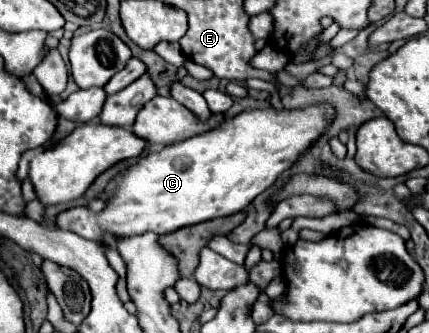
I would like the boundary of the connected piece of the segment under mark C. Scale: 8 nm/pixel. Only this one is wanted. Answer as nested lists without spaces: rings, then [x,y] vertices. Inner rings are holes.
[[[317,103],[317,105],[303,107],[303,109],[277,111],[269,107],[269,109],[243,111],[201,135],[193,135],[185,141],[167,145],[163,151],[151,153],[149,157],[141,159],[137,165],[129,167],[119,179],[113,181],[115,189],[107,193],[105,207],[99,213],[93,213],[87,207],[75,207],[75,209],[59,213],[57,225],[85,239],[103,243],[105,235],[129,237],[129,235],[141,235],[147,231],[165,235],[185,225],[201,223],[205,219],[227,217],[227,215],[239,213],[257,195],[267,191],[279,179],[283,171],[291,169],[297,163],[297,159],[329,129],[335,117],[337,117],[337,111],[331,103]]]

